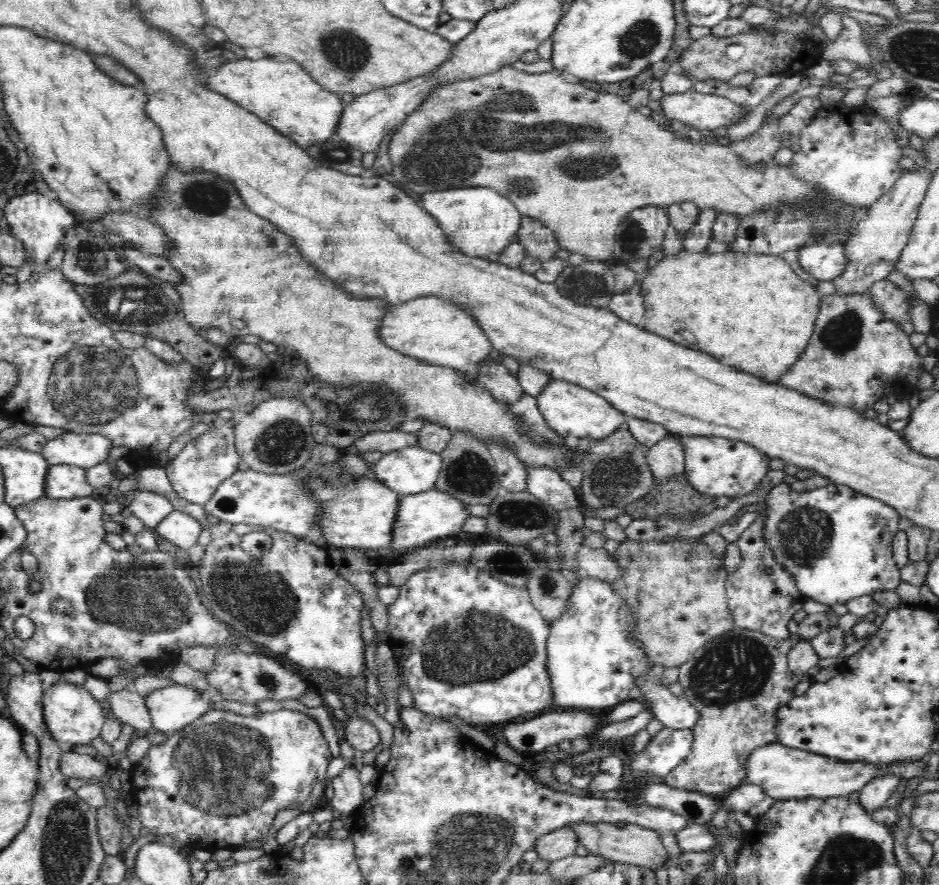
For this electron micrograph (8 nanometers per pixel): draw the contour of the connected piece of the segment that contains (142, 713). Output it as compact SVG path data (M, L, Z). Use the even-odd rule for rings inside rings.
M110 691L108 701L116 718L124 724L134 727L137 733L152 730L152 716L148 711L147 701L137 692Z

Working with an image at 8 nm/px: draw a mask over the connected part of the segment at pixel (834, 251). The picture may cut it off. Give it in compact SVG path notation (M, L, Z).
M826 240L814 241L798 249L800 267L818 281L832 282L846 271L844 246Z

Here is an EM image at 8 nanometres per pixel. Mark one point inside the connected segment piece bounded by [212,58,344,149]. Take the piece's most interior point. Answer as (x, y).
(285, 95)

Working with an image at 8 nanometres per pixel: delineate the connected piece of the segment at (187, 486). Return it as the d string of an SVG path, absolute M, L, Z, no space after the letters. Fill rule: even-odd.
M217 419L212 422L213 429L192 439L165 466L168 479L174 492L192 504L210 501L222 483L231 479L237 470L239 456L235 445L235 425L232 419Z

